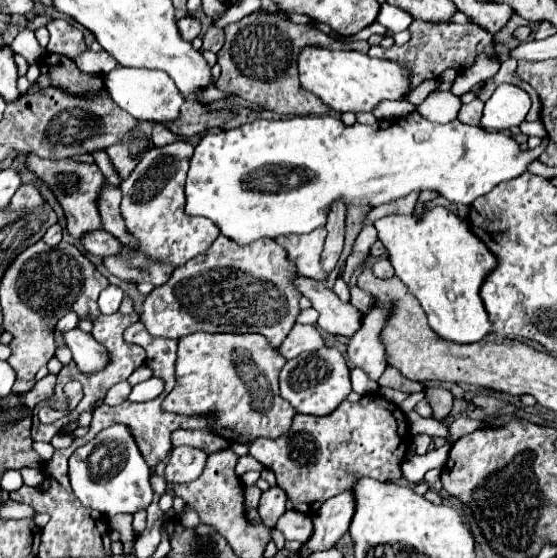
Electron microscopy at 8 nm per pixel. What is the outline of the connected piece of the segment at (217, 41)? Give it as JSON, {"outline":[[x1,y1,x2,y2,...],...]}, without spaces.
{"outline":[[211,26,205,36,203,36,203,50,213,50,213,52,219,52,225,44,225,32,223,28,217,28,217,26]]}

